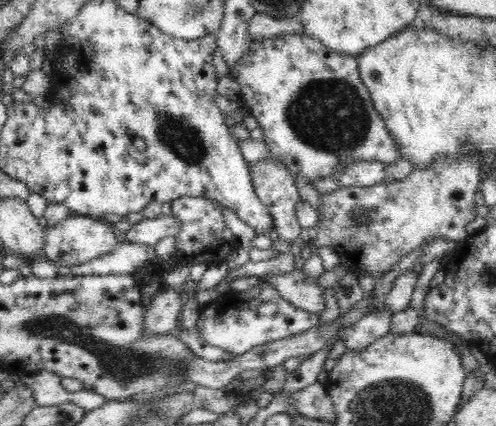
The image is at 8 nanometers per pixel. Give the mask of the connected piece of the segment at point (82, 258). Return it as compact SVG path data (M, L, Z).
M71 215L52 228L46 227L45 257L59 266L81 265L108 256L117 247L119 239L107 221L89 216Z

